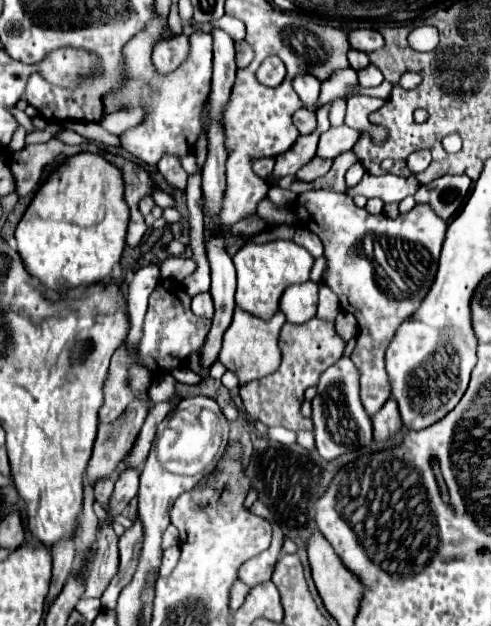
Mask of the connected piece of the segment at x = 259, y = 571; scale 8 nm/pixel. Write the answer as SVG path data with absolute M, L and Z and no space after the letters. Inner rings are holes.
M274 522L274 538L268 550L264 550L262 554L258 554L256 558L248 560L242 568L240 568L240 580L248 582L248 586L256 586L262 582L268 582L272 578L274 572L274 564L280 558L282 552L282 542L284 542L284 534L280 530L280 526Z

